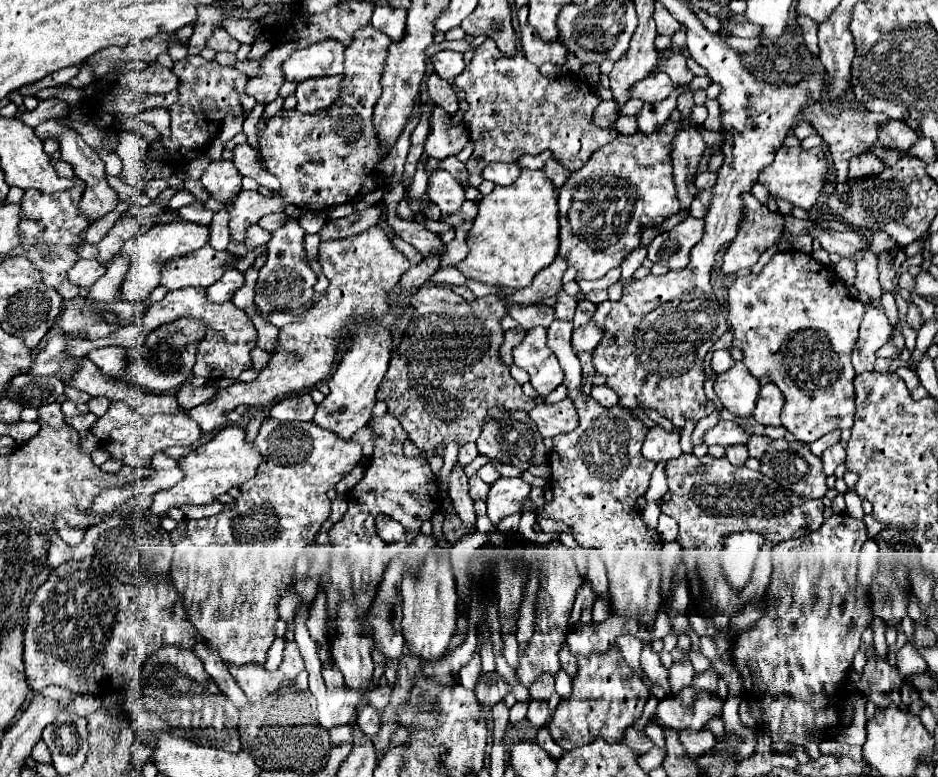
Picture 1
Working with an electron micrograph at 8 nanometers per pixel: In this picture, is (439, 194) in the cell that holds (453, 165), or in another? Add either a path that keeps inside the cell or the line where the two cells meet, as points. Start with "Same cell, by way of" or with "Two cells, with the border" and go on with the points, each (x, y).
Two cells, with the border (428, 174), (444, 169), (448, 171), (448, 174), (452, 175), (452, 178), (456, 179), (456, 182), (460, 183), (460, 186), (465, 187)

